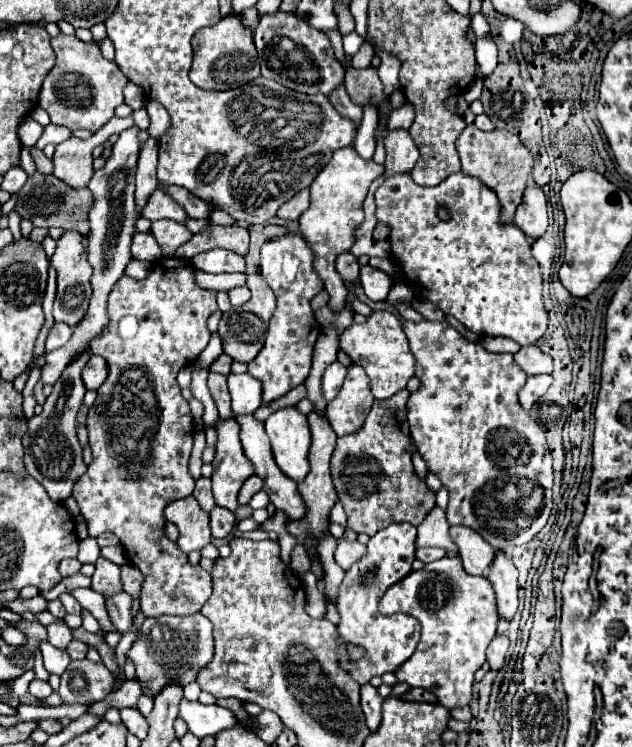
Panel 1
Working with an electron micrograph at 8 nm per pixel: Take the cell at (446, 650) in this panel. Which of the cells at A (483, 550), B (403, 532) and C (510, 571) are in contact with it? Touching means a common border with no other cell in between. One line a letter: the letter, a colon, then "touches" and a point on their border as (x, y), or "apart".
A: touches (466, 570)
B: touches (400, 613)
C: touches (495, 595)

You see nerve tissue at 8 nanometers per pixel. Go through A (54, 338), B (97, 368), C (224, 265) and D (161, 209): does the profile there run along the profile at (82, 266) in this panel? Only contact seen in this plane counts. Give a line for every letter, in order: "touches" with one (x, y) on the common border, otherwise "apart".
A: touches (64, 323)
B: apart
C: apart
D: apart

